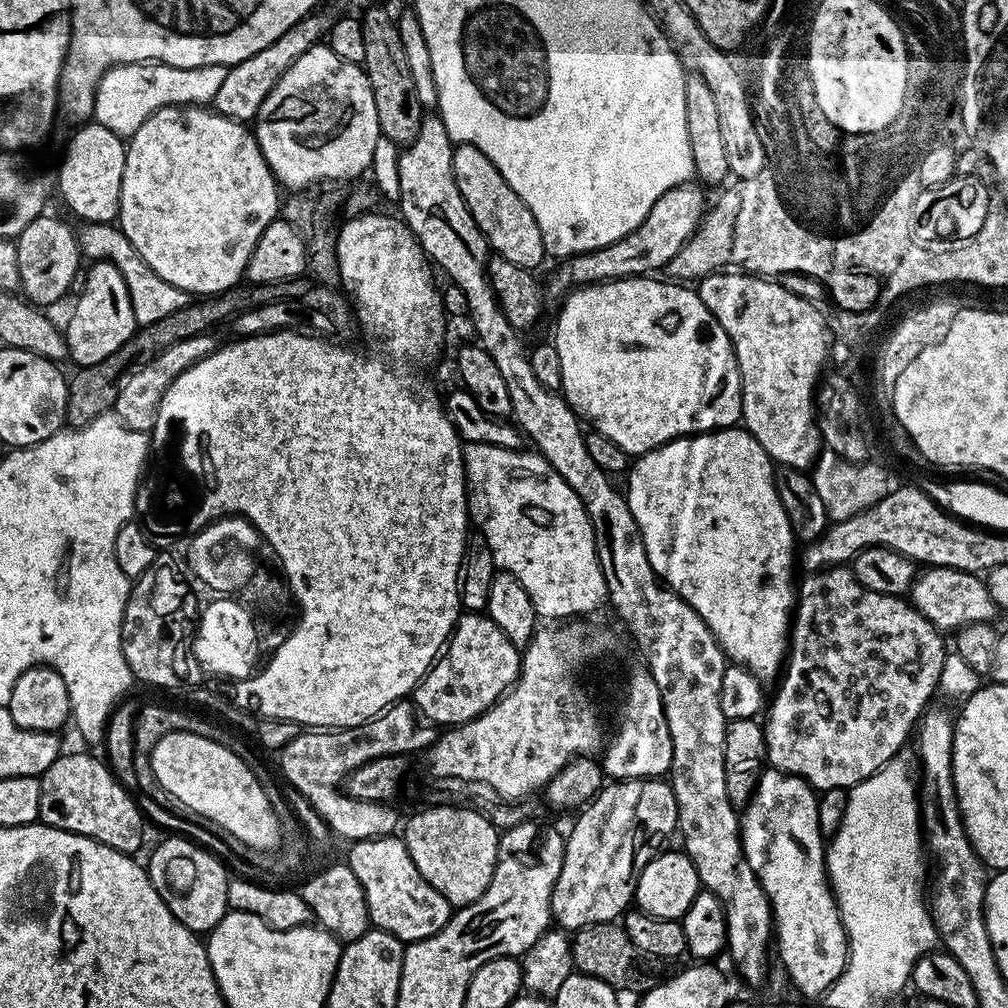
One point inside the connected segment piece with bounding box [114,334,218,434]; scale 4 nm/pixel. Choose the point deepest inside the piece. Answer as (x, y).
(137, 404)

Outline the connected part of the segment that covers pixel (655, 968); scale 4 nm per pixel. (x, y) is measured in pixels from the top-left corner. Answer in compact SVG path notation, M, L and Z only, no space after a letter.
M619 923L591 924L579 929L571 937L572 967L583 976L593 976L606 982L612 988L623 990L629 988L635 994L643 994L656 987L665 979L665 961L654 954L646 954L646 950L638 950L634 942L626 934L626 930Z

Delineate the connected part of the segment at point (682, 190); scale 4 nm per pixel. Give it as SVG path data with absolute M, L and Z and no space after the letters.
M696 182L680 184L677 188L666 190L666 194L662 194L662 198L658 198L658 202L654 202L650 214L646 214L646 218L642 218L642 222L638 226L634 226L634 230L630 230L630 234L618 238L618 242L610 242L610 246L602 246L593 252L580 252L576 256L567 257L561 263L564 265L549 278L548 284L546 280L547 295L560 298L577 286L599 284L606 280L625 280L631 276L651 277L653 274L659 273L656 272L659 268L660 271L667 269L674 254L678 254L678 250L682 250L682 246L686 246L686 242L695 234L696 228L700 225L700 220L706 211L703 191L705 192L705 189Z

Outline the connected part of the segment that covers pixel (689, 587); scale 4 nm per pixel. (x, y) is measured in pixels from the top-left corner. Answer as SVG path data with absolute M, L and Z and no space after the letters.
M740 426L681 436L679 440L672 440L668 444L662 445L661 448L654 449L653 452L643 453L637 460L640 461L637 464L635 461L631 465L626 476L628 479L626 495L630 514L634 514L634 522L644 539L650 566L661 581L671 588L677 596L681 596L703 618L706 626L710 626L710 630L717 642L720 643L720 648L725 657L733 665L745 668L761 682L772 679L775 681L778 673L786 664L786 653L790 647L790 629L794 619L794 609L798 603L798 588L794 580L792 584L792 544L794 545L794 537L790 518L786 518L786 510L782 510L782 502L778 498L774 462L766 454L766 450L762 450L758 441Z

